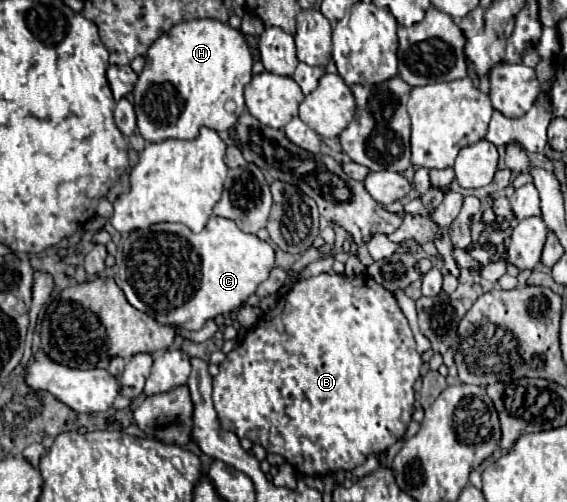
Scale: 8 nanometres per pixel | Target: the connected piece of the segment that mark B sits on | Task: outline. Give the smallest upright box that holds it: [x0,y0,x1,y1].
[212,273,422,475]

